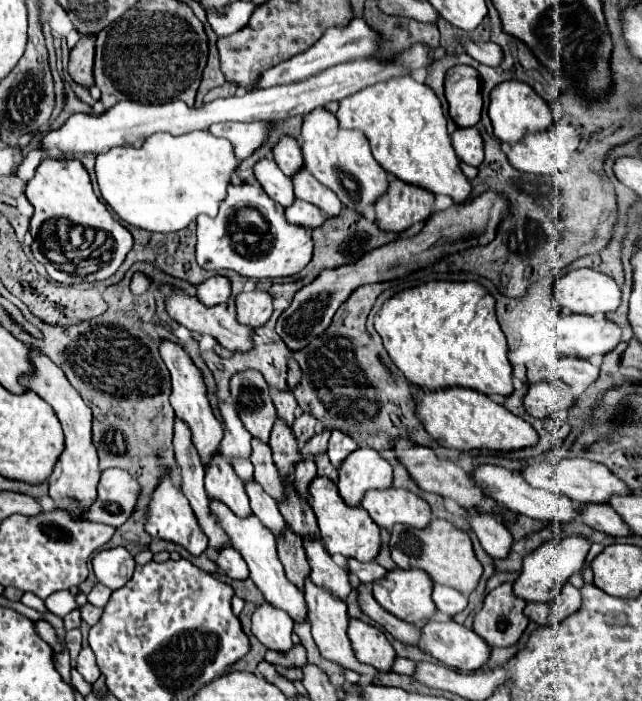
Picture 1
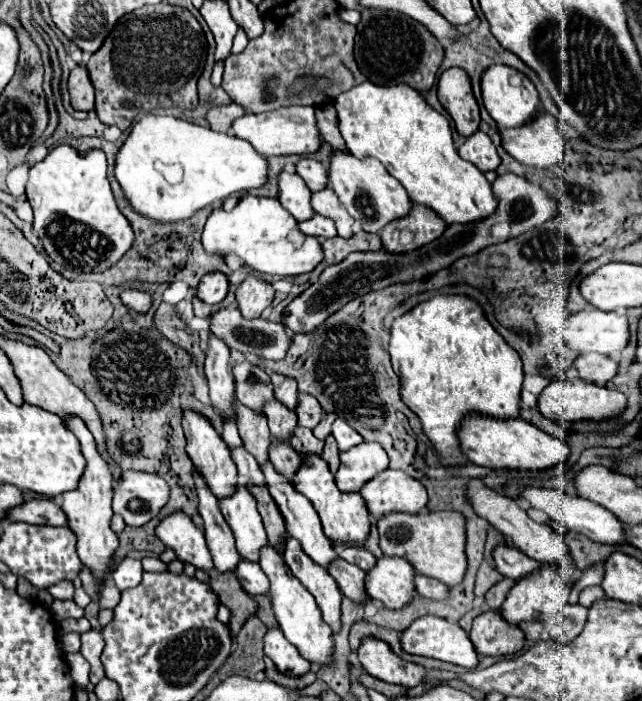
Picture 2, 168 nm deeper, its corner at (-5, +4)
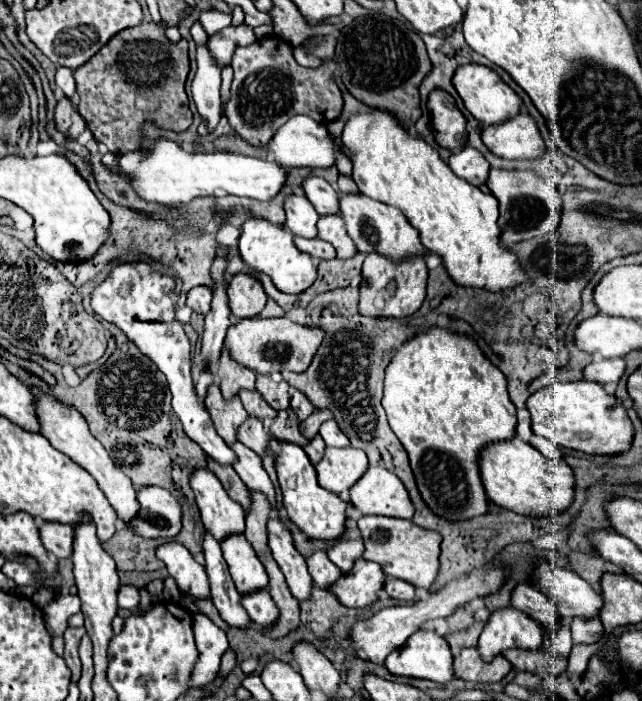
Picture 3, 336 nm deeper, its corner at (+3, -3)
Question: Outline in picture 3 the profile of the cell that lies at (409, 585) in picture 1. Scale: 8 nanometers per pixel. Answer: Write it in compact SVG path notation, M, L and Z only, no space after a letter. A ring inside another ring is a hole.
M360 558L352 570L346 572L346 576L340 576L340 580L330 590L340 600L340 604L362 608L376 600L376 592L382 590L384 580L386 576L378 564Z

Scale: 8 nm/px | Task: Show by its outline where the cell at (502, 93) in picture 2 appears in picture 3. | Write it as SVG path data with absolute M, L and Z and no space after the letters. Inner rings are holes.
M464 64L460 66L454 76L452 76L452 84L456 88L456 92L460 94L466 110L482 124L500 124L504 120L510 120L512 116L516 116L520 112L520 106L522 106L522 100L520 96L502 82L502 78L490 70L488 66L482 66L482 64Z

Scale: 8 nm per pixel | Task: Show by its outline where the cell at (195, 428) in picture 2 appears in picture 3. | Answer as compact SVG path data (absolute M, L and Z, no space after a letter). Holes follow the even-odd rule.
M196 470L190 486L196 494L202 522L218 542L244 532L244 508L228 498L220 480L210 470Z

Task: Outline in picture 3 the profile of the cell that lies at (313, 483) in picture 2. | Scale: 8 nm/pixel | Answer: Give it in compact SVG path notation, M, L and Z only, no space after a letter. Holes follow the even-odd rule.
M280 442L280 450L272 452L272 458L278 474L278 484L282 490L282 504L288 512L288 518L310 538L318 538L318 540L340 538L346 522L346 502L318 484L316 468L308 460L302 446L292 442Z

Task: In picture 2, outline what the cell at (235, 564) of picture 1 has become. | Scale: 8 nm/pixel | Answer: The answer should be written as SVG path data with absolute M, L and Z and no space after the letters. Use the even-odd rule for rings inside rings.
M240 561L240 565L236 567L236 577L242 589L250 595L260 595L268 591L268 577L256 561Z

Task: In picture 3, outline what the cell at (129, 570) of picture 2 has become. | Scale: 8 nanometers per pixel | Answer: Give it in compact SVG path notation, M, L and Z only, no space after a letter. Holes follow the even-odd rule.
M122 586L118 592L118 604L126 610L136 610L140 604L140 594L134 586Z

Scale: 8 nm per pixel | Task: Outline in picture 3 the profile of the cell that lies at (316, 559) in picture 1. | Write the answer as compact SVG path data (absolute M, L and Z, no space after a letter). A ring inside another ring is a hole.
M238 440L230 448L236 450L236 458L238 458L236 464L232 464L236 474L244 480L244 484L248 488L252 488L252 490L256 488L258 492L264 492L274 506L274 488L272 488L272 482L270 482L266 470L262 468L260 456L256 452L252 452L250 448L246 448L244 444L240 444Z

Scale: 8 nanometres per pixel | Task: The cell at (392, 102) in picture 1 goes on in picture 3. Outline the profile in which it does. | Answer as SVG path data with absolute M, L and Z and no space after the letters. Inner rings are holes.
M384 110L354 114L346 122L342 142L354 154L352 178L362 194L398 206L420 232L424 248L442 258L454 284L504 292L526 282L526 272L520 268L518 256L500 244L498 200L458 178L432 146L420 136L402 130L394 116L388 116Z

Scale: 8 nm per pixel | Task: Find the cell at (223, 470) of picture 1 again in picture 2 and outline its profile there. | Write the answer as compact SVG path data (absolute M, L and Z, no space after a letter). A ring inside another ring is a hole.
M238 485L238 491L232 493L232 497L220 499L220 509L236 537L238 553L248 561L258 561L258 551L268 539L256 509L256 499L248 493L246 485Z

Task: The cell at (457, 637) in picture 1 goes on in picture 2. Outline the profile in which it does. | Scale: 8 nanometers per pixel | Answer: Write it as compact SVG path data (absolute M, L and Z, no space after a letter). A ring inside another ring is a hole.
M420 617L420 619L416 619L402 633L402 647L408 653L434 657L434 659L440 659L446 663L460 665L464 669L474 669L478 665L478 657L480 657L480 653L476 653L476 647L472 645L472 639L468 637L468 633L458 623L450 623L442 617Z

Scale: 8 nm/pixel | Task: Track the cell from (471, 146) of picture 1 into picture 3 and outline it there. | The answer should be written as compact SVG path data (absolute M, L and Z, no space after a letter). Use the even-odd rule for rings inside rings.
M466 146L458 152L452 152L452 156L448 160L448 166L456 176L464 178L472 186L486 184L488 172L490 172L490 164L486 162L486 158L470 146Z

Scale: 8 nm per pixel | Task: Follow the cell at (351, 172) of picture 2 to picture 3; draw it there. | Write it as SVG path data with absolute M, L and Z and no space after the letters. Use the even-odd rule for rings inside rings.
M344 194L340 198L340 216L348 228L348 236L354 240L356 248L366 254L380 254L392 260L410 260L414 256L422 256L426 250L420 244L420 236L416 228L408 222L408 218L396 208L384 202L372 200L364 194Z

